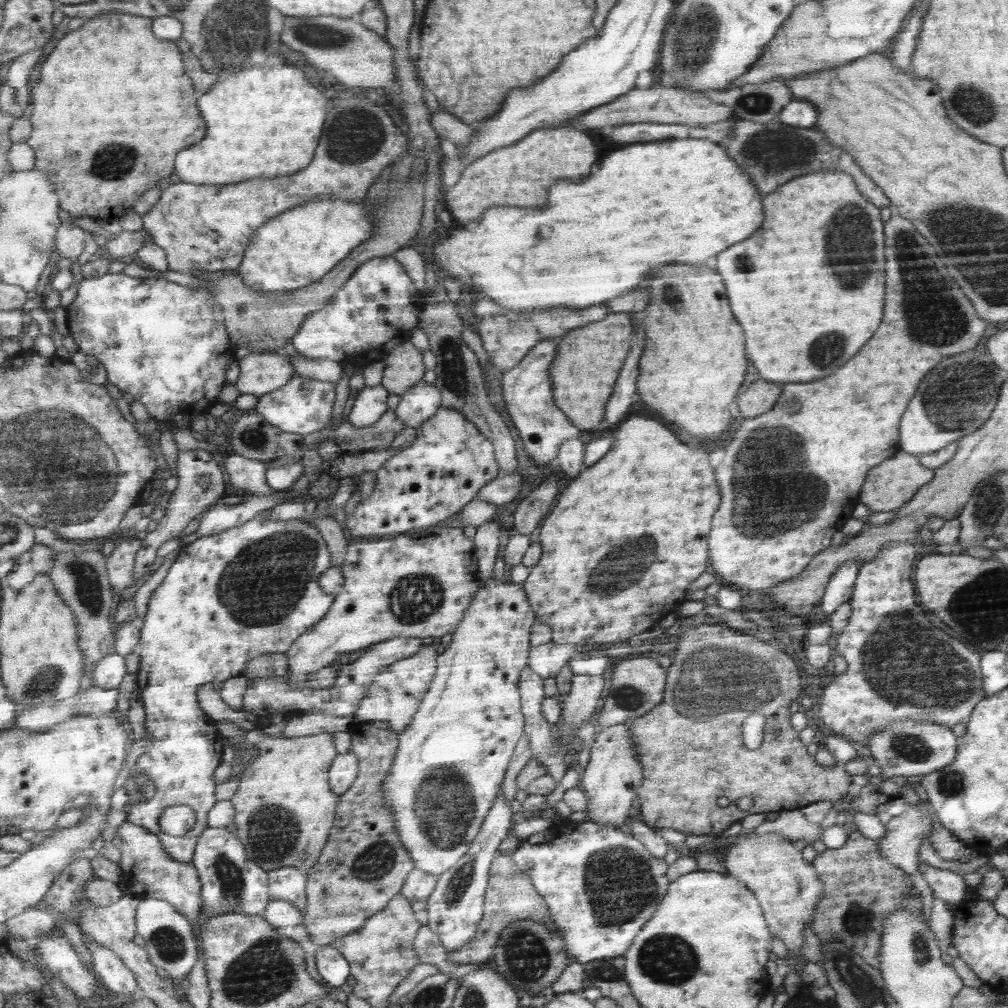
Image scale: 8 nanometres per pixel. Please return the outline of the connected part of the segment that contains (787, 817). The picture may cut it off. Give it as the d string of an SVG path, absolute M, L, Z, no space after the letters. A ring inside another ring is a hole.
M794 809L781 811L775 820L765 820L749 833L754 835L780 833L792 842L802 841L811 844L821 838L820 828L820 823L808 822L799 809Z

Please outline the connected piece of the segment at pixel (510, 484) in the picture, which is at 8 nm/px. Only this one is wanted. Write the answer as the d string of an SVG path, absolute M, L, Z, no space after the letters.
M518 473L504 474L490 481L488 485L482 486L477 493L488 504L502 505L513 501L524 486L522 477Z

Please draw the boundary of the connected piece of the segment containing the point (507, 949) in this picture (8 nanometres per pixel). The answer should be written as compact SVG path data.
M525 918L514 921L501 933L490 963L510 984L514 984L519 991L527 992L532 997L541 994L542 990L556 982L571 963L566 950L567 946L558 929L549 930L543 922Z

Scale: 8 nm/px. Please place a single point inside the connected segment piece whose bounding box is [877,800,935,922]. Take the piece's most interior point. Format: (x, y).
(904, 835)

